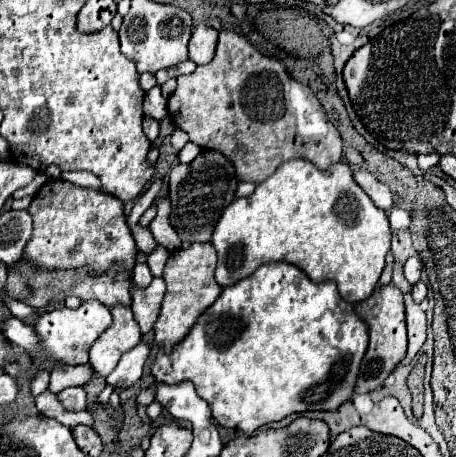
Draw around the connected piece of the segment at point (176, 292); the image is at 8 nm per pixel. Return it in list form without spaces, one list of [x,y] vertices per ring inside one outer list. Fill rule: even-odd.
[[[191,244],[187,250],[177,250],[169,256],[169,262],[165,266],[165,282],[167,292],[161,304],[161,314],[155,324],[155,344],[161,348],[173,348],[177,342],[183,340],[183,336],[191,330],[195,320],[203,314],[205,308],[209,308],[217,296],[221,294],[221,286],[215,282],[215,266],[217,266],[217,254],[213,244]]]

